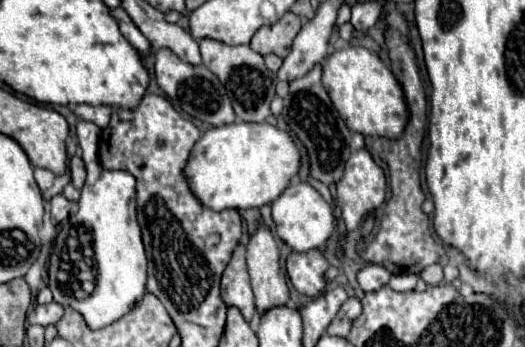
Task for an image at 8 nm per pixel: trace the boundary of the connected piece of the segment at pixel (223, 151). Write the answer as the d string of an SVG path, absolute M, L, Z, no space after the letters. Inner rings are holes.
M234 122L228 126L210 128L202 134L188 160L186 176L196 198L204 206L220 212L226 208L240 210L240 208L262 208L264 204L272 204L280 196L280 192L288 188L290 180L300 172L300 166L302 166L300 150L286 130L280 130L278 126L272 126L268 122L260 122L260 124Z

